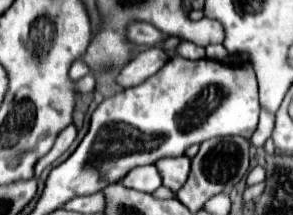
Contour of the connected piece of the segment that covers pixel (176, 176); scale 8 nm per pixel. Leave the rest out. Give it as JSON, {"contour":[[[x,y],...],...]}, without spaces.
{"contour":[[[187,156],[161,158],[161,160],[157,162],[157,168],[159,168],[159,172],[161,172],[163,186],[169,186],[173,192],[177,192],[177,190],[185,184],[185,178],[189,178],[191,160],[189,160]]]}

